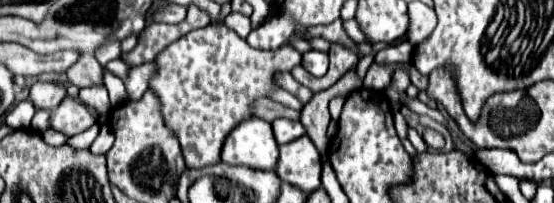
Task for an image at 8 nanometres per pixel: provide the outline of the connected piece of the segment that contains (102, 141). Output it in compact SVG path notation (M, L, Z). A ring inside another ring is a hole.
M101 125L101 133L97 135L97 139L93 141L93 145L89 147L93 153L107 153L113 145L113 133L111 133L111 127L109 125Z

